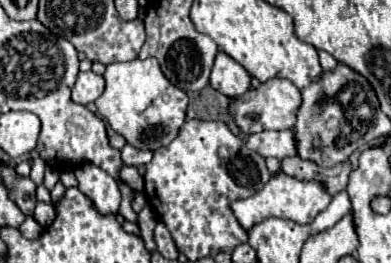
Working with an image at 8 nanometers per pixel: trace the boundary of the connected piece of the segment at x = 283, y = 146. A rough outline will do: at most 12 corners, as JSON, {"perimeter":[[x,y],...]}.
{"perimeter":[[262,131],[246,147],[262,157],[292,157],[294,131]]}

